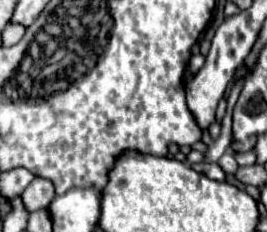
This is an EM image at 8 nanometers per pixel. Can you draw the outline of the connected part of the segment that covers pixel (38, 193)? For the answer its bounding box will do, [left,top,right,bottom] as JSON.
[21,178,55,212]

